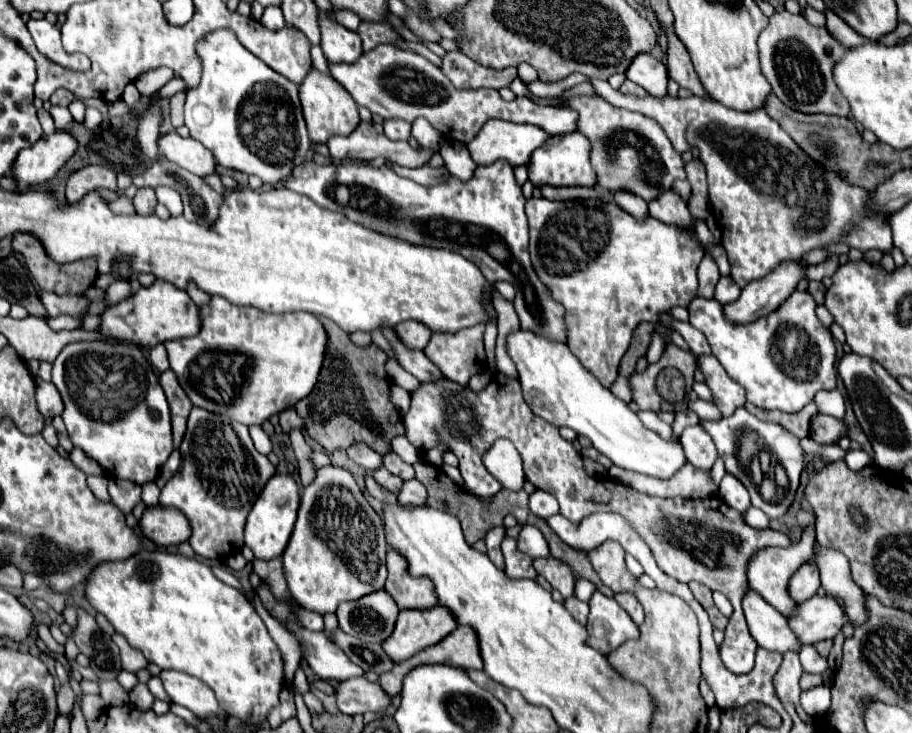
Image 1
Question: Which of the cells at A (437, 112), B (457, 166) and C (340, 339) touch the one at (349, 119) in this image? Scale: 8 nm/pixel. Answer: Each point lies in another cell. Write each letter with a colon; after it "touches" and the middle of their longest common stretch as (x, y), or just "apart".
A: touches (344, 89)
B: apart
C: apart

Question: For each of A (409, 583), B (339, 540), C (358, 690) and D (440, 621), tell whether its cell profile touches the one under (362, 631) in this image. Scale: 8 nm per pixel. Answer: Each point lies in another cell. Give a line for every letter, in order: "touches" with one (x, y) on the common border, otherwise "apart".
A: touches (392, 598)
B: touches (358, 598)
C: apart
D: touches (393, 627)

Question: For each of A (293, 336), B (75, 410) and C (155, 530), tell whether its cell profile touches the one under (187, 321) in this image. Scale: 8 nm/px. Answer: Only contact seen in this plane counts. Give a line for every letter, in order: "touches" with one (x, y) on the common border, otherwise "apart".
A: touches (191, 335)
B: touches (125, 341)
C: apart

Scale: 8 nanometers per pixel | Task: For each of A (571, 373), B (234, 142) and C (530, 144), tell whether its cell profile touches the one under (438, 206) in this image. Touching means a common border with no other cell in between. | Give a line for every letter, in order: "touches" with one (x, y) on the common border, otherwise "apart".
A: touches (542, 334)
B: touches (292, 170)
C: touches (496, 161)

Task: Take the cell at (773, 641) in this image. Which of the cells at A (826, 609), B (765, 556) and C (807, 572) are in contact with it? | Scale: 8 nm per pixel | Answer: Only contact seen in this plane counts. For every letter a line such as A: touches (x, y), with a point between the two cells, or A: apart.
A: touches (793, 631)
B: touches (767, 602)
C: apart

